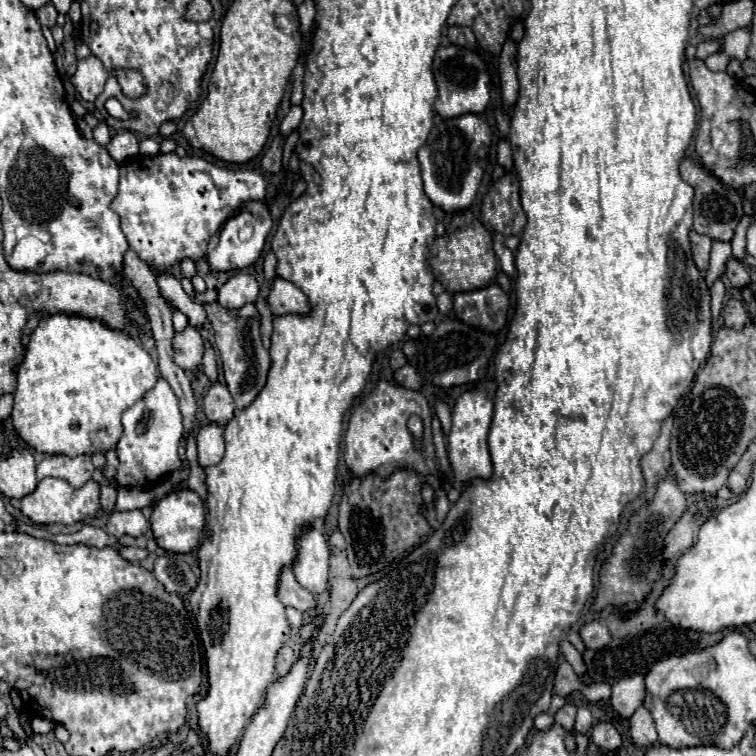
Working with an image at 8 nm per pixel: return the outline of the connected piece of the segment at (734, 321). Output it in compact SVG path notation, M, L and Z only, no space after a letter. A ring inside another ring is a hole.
M730 299L728 303L726 303L726 307L724 307L724 323L728 325L728 327L736 327L736 329L740 329L740 327L744 327L746 323L748 323L748 311L746 311L746 307L742 305L742 301L738 301L738 299Z

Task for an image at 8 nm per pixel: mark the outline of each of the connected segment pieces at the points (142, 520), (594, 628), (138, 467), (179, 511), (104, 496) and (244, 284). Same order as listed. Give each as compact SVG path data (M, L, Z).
M134 509L134 511L114 511L110 517L108 517L108 523L104 527L104 531L108 535L114 535L114 537L124 537L124 535L130 535L130 537L142 537L146 531L150 529L150 523L148 519L144 517L142 511Z
M590 621L590 623L582 625L580 637L582 637L582 643L586 645L586 649L600 649L610 641L608 629L604 625L600 625L598 621Z
M160 377L156 387L152 387L134 407L122 415L122 427L124 433L116 445L120 459L116 481L122 487L152 487L164 475L180 469L182 461L178 455L178 441L184 433L182 413L178 407L178 397L164 377Z
M178 489L178 491L162 497L154 505L150 523L152 523L152 533L154 533L158 547L162 547L164 551L172 551L172 553L190 553L192 549L196 549L200 545L202 529L206 523L204 503L192 489Z
M104 485L100 491L100 503L104 511L114 511L114 503L116 503L116 489L110 485Z
M238 273L218 289L218 303L228 309L240 309L246 303L254 303L258 293L258 281L248 273Z

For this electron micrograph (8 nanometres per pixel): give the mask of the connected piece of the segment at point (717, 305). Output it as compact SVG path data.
M718 279L710 291L712 291L712 321L716 321L722 311L722 301L724 301L724 293L726 293L724 283Z

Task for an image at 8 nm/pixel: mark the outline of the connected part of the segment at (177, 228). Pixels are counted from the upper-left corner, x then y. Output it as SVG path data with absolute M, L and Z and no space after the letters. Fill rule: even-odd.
M176 153L156 155L156 157L138 157L130 163L120 165L120 187L118 195L112 201L112 211L118 213L122 219L124 235L132 251L136 251L150 267L158 271L166 271L174 263L180 263L184 257L198 261L206 255L208 239L220 231L226 219L232 217L246 201L252 199L266 199L268 179L260 171L248 169L226 169L216 167L200 157L178 157Z

